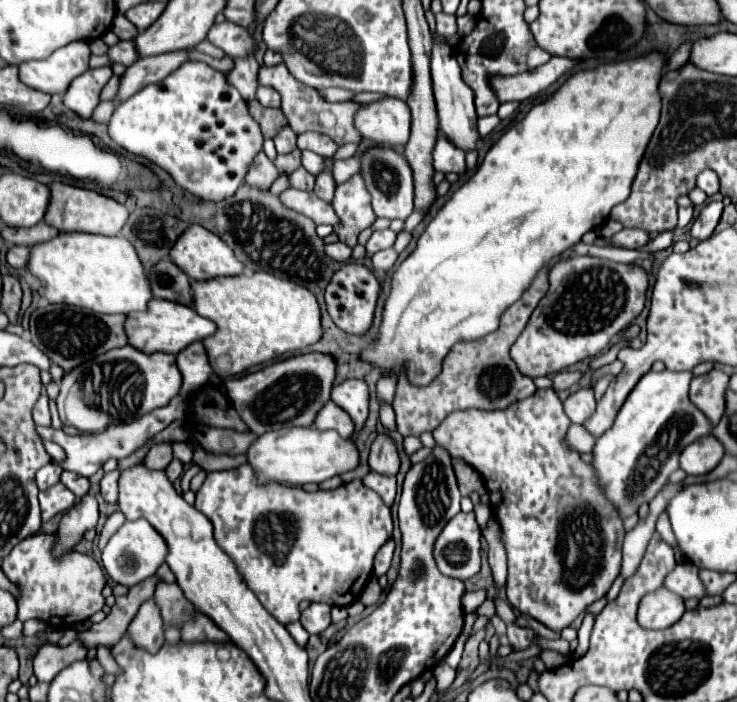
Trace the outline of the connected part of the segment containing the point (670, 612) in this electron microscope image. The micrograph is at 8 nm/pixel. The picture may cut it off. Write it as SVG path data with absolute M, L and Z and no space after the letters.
M659 588L655 594L651 592L639 604L637 622L647 630L665 630L673 626L685 612L683 600L673 596L667 588Z

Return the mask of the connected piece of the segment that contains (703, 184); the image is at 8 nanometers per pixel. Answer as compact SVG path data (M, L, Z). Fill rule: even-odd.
M703 170L699 176L697 176L697 186L707 194L707 196L713 196L715 192L719 192L719 178L715 172L711 170Z

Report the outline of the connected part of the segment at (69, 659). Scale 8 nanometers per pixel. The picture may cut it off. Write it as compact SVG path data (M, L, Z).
M73 642L69 646L45 644L33 660L35 676L39 682L51 682L63 668L71 666L77 660L85 660L85 656L87 656L87 650Z

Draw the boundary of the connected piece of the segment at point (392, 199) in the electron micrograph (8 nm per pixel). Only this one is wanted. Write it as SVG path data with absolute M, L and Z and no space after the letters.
M369 148L363 156L363 176L367 182L367 188L373 196L371 204L377 216L385 216L385 218L401 218L405 220L411 212L413 212L413 172L407 164L407 160L403 158L401 152L391 150L391 148Z

